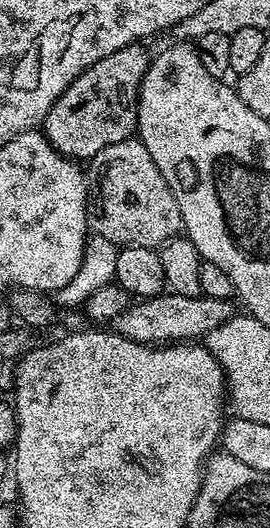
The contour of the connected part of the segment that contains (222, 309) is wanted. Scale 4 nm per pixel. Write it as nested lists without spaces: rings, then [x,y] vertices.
[[[165,291],[155,297],[141,299],[128,304],[127,309],[111,322],[112,330],[122,337],[129,338],[130,341],[141,342],[143,344],[166,344],[191,341],[205,337],[214,327],[219,327],[234,316],[235,309],[231,301],[221,299],[209,299],[200,296],[181,296],[170,291]]]

